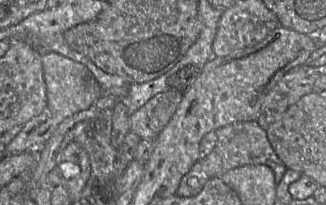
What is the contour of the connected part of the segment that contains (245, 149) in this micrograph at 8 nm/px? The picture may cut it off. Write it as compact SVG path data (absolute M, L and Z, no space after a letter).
M257 121L233 123L218 129L216 133L218 140L214 150L218 152L222 159L224 173L244 165L263 164L273 170L276 185L281 182L288 168L271 146L267 137L267 131L263 129Z

